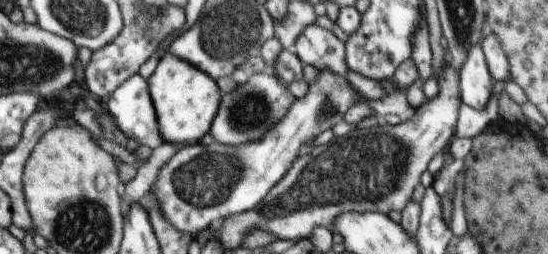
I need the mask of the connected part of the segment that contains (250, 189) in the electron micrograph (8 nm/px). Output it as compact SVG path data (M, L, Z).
M330 71L319 73L318 80L309 84L308 93L303 98L294 99L286 114L257 141L241 145L218 142L204 145L200 142L176 152L160 170L158 180L150 190L159 198L163 215L181 231L197 237L199 233L214 227L226 217L256 208L270 189L285 177L296 158L301 156L305 149L309 149L309 143L324 130L330 130L342 122L349 108L358 101L358 92L351 88L351 84L343 76Z

